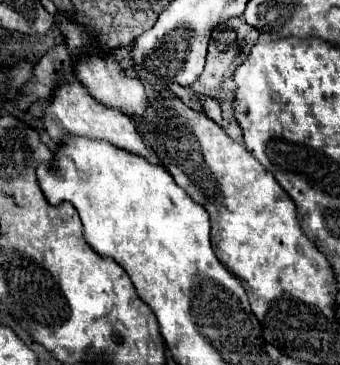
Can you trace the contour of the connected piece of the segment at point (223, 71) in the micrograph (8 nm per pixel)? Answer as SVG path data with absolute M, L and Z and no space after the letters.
M230 18L230 28L228 28L228 24L218 26L218 28L212 32L212 40L210 40L210 46L208 46L206 68L204 68L204 72L200 74L200 78L190 86L190 90L188 90L190 94L186 96L186 102L188 102L192 108L204 112L204 108L200 106L200 102L198 102L194 96L210 96L210 98L216 98L216 100L218 100L218 98L220 98L220 90L222 90L222 82L224 82L226 74L236 68L236 58L242 54L242 50L244 50L246 46L256 44L256 40L258 40L258 30L252 28L252 26L248 26L242 18Z

